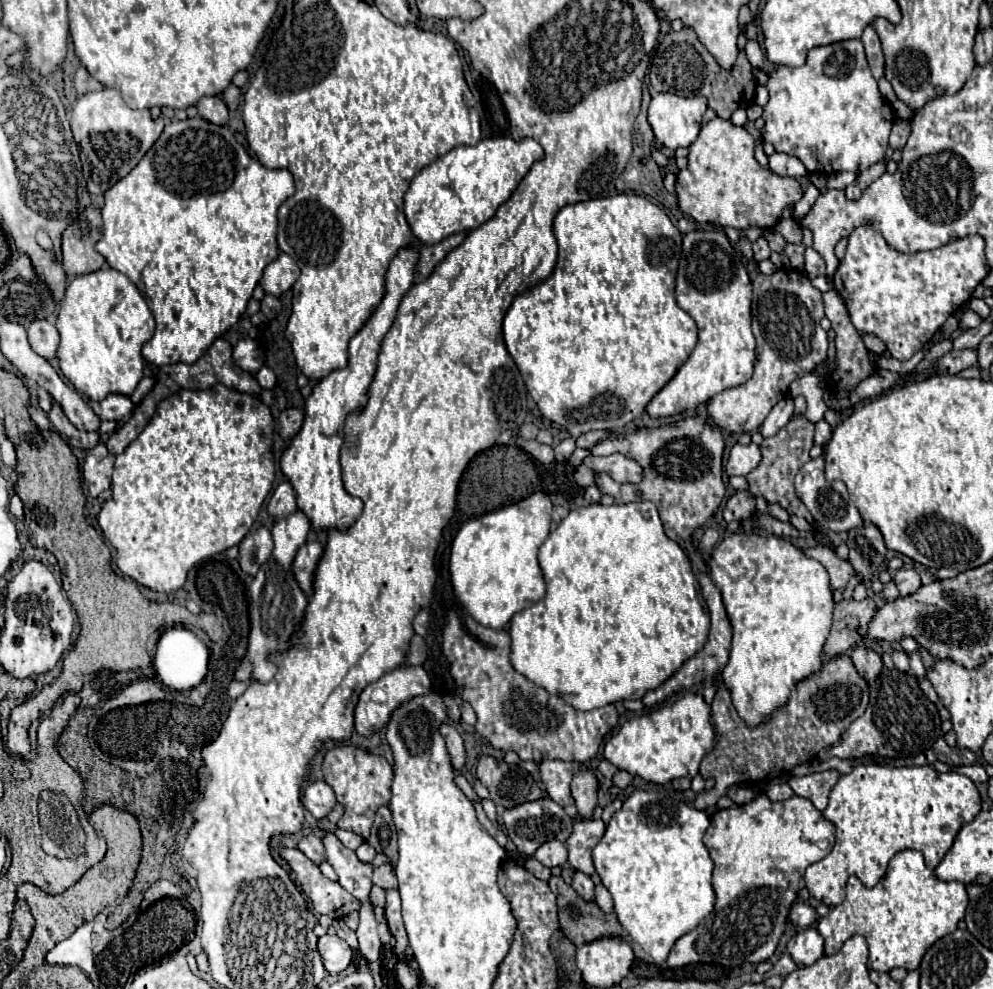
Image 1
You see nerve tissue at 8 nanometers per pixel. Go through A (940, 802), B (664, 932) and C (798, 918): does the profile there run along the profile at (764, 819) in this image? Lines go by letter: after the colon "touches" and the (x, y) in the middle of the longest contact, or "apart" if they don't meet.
A: touches (830, 848)
B: touches (712, 887)
C: touches (788, 912)

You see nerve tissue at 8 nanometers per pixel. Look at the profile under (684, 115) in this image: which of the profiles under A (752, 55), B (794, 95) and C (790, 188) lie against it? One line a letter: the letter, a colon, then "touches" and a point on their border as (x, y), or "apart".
A: apart
B: apart
C: touches (696, 138)

